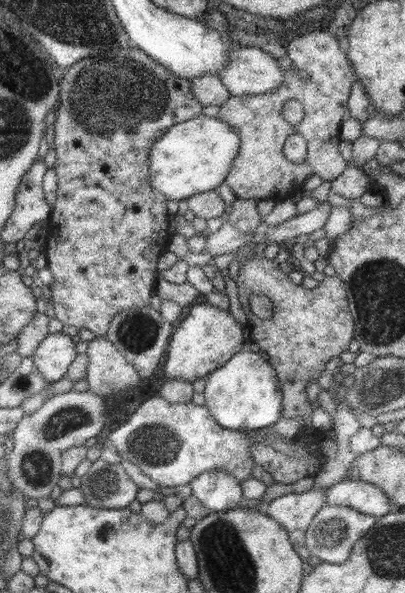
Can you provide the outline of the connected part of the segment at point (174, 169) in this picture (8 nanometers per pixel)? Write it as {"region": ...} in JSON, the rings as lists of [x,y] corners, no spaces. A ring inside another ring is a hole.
{"region":[[[200,114],[191,120],[172,126],[151,148],[150,185],[169,200],[186,200],[200,192],[216,191],[225,181],[240,147],[238,133],[220,122]]]}

